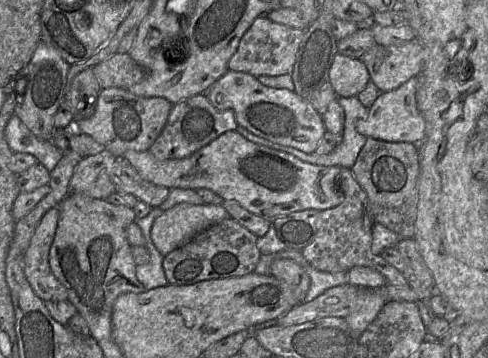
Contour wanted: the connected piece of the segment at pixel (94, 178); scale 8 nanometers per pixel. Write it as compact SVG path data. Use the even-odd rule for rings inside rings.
M106 149L84 157L74 170L70 181L70 193L92 198L107 199L116 191L112 169L116 156Z

